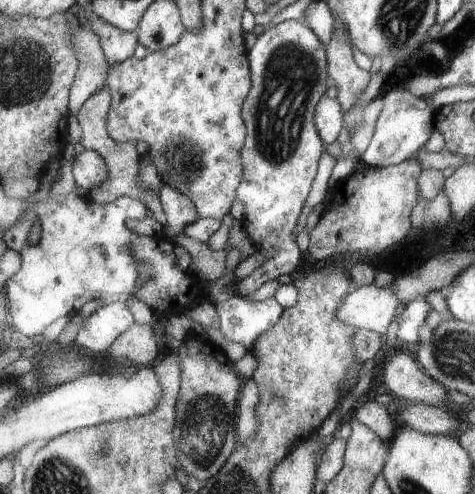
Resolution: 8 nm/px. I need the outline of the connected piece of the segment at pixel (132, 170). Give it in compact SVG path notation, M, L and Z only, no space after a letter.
M105 86L103 90L99 90L99 92L95 92L91 98L87 98L85 104L83 104L83 106L79 108L79 112L77 112L77 122L79 122L79 126L81 126L81 146L83 146L85 150L97 152L97 154L103 158L107 170L109 170L109 178L103 182L103 186L99 186L97 190L87 192L87 194L89 194L89 200L107 206L107 204L111 204L115 198L123 198L123 196L141 198L141 200L147 204L147 208L149 208L149 212L153 214L153 218L165 228L165 226L167 226L167 218L165 218L165 212L163 212L163 206L161 206L159 196L153 194L153 192L143 190L143 186L137 182L137 168L139 168L141 156L139 156L139 152L135 150L135 144L115 142L115 140L109 136L109 132L107 132L107 124L105 124L105 122L107 122L109 106L111 106L111 92L109 92L107 86Z

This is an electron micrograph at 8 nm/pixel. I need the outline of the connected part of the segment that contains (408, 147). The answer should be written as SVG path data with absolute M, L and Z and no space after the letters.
M391 90L381 96L383 108L375 122L369 148L359 154L359 162L367 168L387 168L407 162L417 156L417 150L431 138L435 132L435 108L429 102L423 102L411 96L407 90Z

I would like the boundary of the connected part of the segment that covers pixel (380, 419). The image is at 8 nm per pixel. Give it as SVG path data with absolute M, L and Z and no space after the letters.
M363 398L363 402L359 402L355 406L355 420L363 422L365 426L369 426L385 442L389 442L393 438L393 434L397 432L395 420L387 414L387 406L377 404L375 400L365 400Z

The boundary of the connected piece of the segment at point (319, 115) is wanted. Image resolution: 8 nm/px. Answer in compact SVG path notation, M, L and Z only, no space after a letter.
M321 98L319 104L315 106L315 128L319 132L319 138L323 140L325 146L337 140L339 130L345 126L343 124L343 106L333 100L333 98Z

